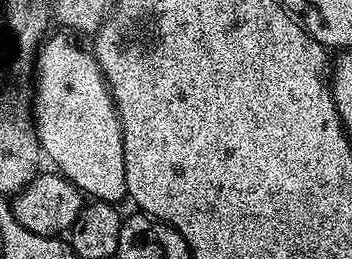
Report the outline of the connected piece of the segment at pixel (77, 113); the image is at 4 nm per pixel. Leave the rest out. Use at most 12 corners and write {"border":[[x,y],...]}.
{"border":[[40,46],[42,154],[84,196],[127,199],[115,98],[88,48]]}

